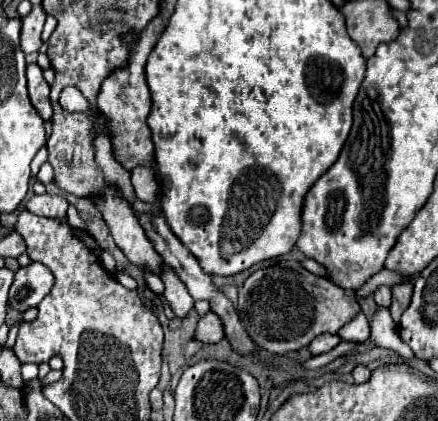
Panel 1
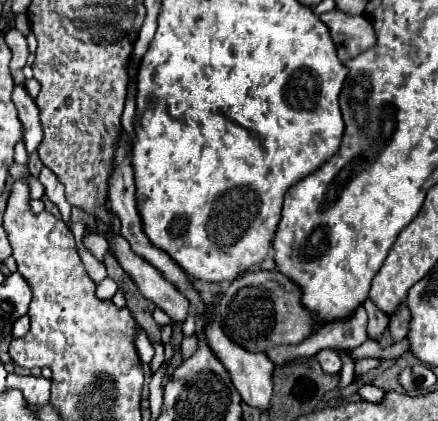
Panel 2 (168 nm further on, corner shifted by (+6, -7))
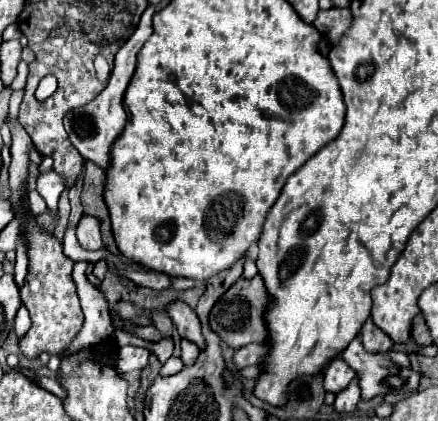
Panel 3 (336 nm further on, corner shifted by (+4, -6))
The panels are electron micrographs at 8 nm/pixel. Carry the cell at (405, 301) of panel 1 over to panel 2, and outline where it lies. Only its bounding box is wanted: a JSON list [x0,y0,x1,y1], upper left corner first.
[388,304,410,342]

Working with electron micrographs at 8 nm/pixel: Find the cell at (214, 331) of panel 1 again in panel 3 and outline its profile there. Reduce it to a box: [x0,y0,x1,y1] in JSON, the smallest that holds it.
[160,357,184,375]

